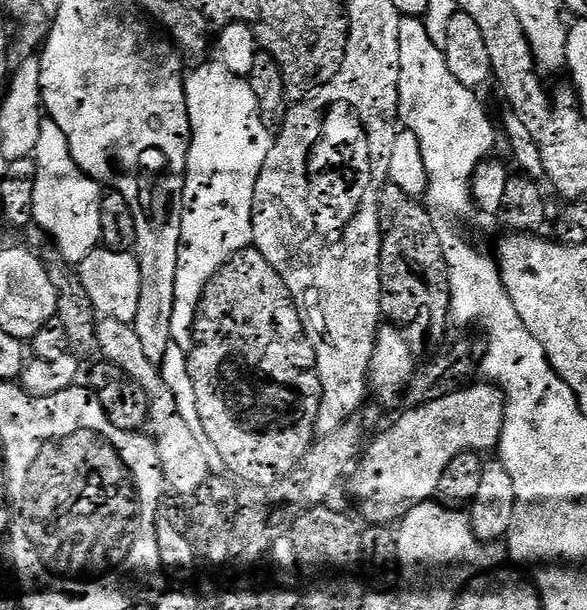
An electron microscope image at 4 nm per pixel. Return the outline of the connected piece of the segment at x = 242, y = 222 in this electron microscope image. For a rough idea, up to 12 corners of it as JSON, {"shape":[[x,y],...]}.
{"shape":[[244,76],[183,88],[191,148],[171,342],[193,346],[205,285],[253,243],[272,128]]}

